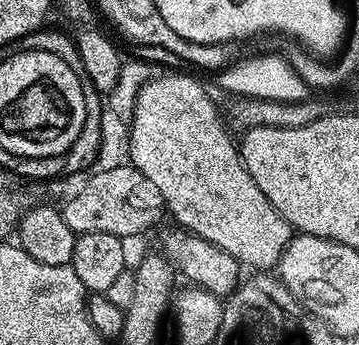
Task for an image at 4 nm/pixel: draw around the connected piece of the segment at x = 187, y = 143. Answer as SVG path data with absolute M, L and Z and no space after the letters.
M157 74L149 79L148 84L140 91L136 109L130 120L132 128L128 131L128 155L132 158L129 159L131 166L138 168L150 181L154 181L154 186L158 189L158 193L162 193L164 198L167 214L169 216L173 215L177 219L173 220L183 230L192 231L198 237L218 245L218 249L230 253L230 257L234 257L237 263L245 268L253 267L251 269L253 272L264 273L269 269L275 268L279 264L282 253L288 248L288 242L292 239L294 234L293 227L283 219L278 213L278 209L274 209L274 205L270 205L270 201L266 201L266 193L262 193L262 189L258 189L258 185L254 185L254 177L250 177L250 173L244 167L237 144L234 139L232 143L231 137L228 136L228 131L224 128L224 123L220 120L219 113L216 112L216 103L208 96L207 89L198 80L191 79L188 75L159 75Z

